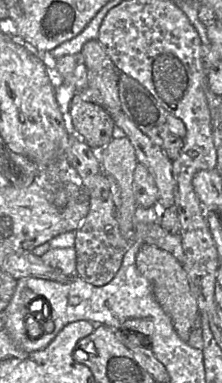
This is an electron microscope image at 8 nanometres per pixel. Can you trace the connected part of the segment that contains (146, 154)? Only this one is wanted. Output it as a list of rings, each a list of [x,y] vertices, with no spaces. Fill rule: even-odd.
[[[122,112],[110,115],[115,122],[116,128],[133,145],[138,163],[145,166],[153,177],[159,192],[158,205],[164,208],[174,206],[176,186],[172,174],[173,160]]]

